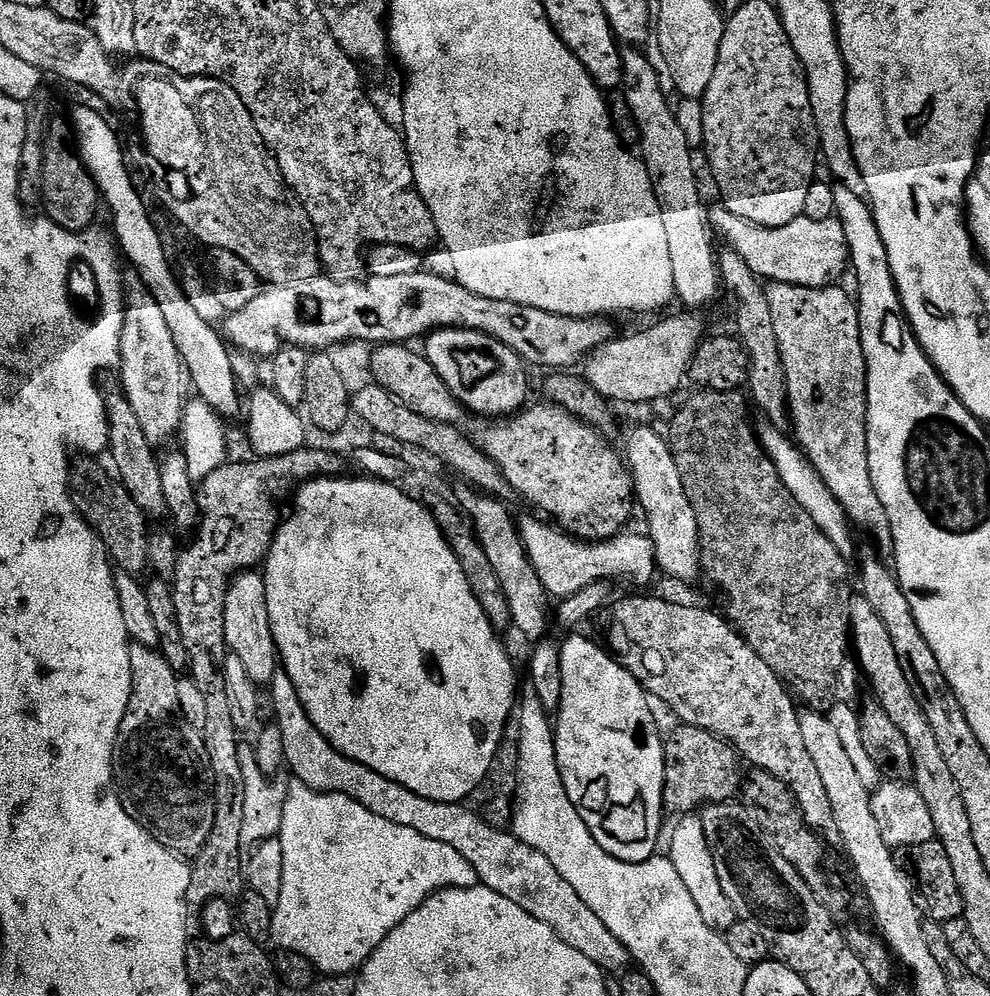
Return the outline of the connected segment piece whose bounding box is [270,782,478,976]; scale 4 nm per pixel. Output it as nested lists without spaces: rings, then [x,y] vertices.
[[[294,782],[288,787],[286,806],[283,810],[283,826],[278,837],[283,844],[283,878],[280,901],[274,905],[272,913],[271,939],[280,943],[285,952],[297,952],[302,958],[310,958],[317,973],[329,976],[347,976],[355,973],[368,959],[372,952],[393,930],[403,922],[411,912],[417,912],[425,904],[429,896],[441,892],[443,888],[474,888],[478,877],[474,866],[458,852],[454,846],[446,846],[446,842],[438,842],[434,838],[426,838],[426,834],[418,834],[418,830],[410,830],[410,826],[398,826],[398,822],[390,822],[354,802],[348,796],[337,792],[315,792],[306,785]]]

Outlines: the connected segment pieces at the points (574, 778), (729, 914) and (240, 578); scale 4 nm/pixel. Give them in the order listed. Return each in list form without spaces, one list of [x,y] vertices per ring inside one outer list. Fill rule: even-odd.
[[[580,634],[569,635],[567,637],[569,640],[563,641],[559,645],[562,694],[558,709],[560,717],[554,720],[558,770],[562,774],[562,782],[566,786],[566,794],[570,798],[570,802],[574,802],[574,806],[580,811],[580,817],[586,822],[590,834],[594,834],[598,846],[602,846],[602,850],[606,850],[606,854],[610,854],[622,862],[641,864],[649,860],[651,856],[657,855],[659,848],[656,847],[660,844],[660,827],[664,824],[664,816],[666,817],[664,807],[664,745],[666,740],[662,732],[660,736],[660,728],[656,725],[656,716],[652,713],[653,701],[648,693],[644,691],[644,687],[640,685],[640,681],[636,680],[634,674],[630,674],[624,668],[624,665],[612,655],[611,651],[604,649],[603,652],[594,641],[578,635]]]
[[[696,814],[683,815],[674,830],[668,857],[674,862],[679,877],[686,884],[687,890],[694,898],[695,905],[708,926],[719,932],[727,932],[736,924],[740,916],[722,890],[721,880],[717,874],[716,862],[713,859],[708,839],[705,836],[703,819]]]
[[[259,571],[239,573],[224,593],[224,643],[229,653],[240,656],[257,685],[267,685],[278,671],[276,643],[266,606],[266,586]]]

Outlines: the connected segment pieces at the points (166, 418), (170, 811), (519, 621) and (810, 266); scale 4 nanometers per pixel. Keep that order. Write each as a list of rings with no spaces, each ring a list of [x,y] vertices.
[[[142,286],[129,289],[120,339],[120,381],[122,390],[138,417],[142,432],[154,448],[166,445],[178,432],[186,400],[191,397],[192,375],[163,317],[162,308]]]
[[[133,643],[128,649],[130,662],[132,663],[132,700],[128,703],[128,709],[124,712],[124,720],[120,724],[120,732],[116,735],[116,751],[114,753],[114,780],[118,785],[118,795],[124,802],[124,807],[128,813],[135,818],[151,836],[162,846],[166,846],[171,852],[175,852],[181,858],[193,858],[201,854],[207,846],[207,840],[214,830],[216,814],[216,790],[214,787],[214,775],[209,759],[208,745],[203,731],[200,732],[188,721],[188,716],[184,713],[185,701],[180,697],[180,680],[176,672],[172,669],[172,664],[155,647],[148,647],[140,643]]]
[[[464,484],[459,486],[456,496],[454,495],[455,501],[472,522],[476,536],[482,542],[486,556],[502,582],[507,601],[510,604],[515,631],[525,632],[532,642],[547,637],[549,635],[547,634],[548,626],[550,622],[552,624],[552,606],[550,610],[552,600],[545,590],[541,578],[534,571],[533,562],[528,558],[522,536],[520,538],[511,516],[503,505],[504,502],[473,487]]]
[[[724,210],[721,211],[720,220],[725,224],[724,242],[727,247],[742,254],[746,266],[750,266],[761,281],[790,284],[793,288],[830,288],[839,285],[844,271],[849,271],[846,230],[839,219],[811,220],[802,215],[786,226],[767,228]]]

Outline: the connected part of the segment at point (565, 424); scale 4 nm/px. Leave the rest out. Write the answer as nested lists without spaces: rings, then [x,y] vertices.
[[[551,402],[534,404],[507,418],[492,418],[487,422],[480,422],[480,425],[470,432],[471,439],[475,440],[478,447],[504,473],[513,493],[525,496],[540,514],[577,539],[602,541],[623,533],[626,528],[624,523],[632,516],[632,504],[634,508],[632,473],[625,457],[621,453],[619,456],[596,433],[599,431],[593,425],[585,424],[577,416],[571,416],[565,408],[559,408]]]

